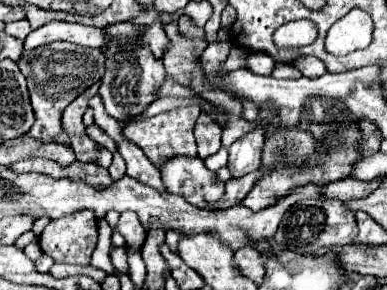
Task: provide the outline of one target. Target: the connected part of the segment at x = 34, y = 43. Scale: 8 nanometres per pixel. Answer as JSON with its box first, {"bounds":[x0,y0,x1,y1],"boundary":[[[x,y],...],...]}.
{"bounds":[23,21,105,51],"boundary":[[[51,21],[27,35],[23,51],[31,51],[35,47],[41,47],[41,45],[47,45],[53,41],[71,41],[71,43],[85,45],[85,47],[103,47],[105,31],[95,29],[95,27],[85,27],[79,23]]]}

